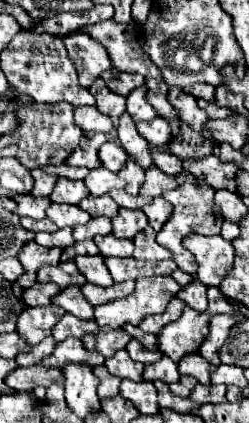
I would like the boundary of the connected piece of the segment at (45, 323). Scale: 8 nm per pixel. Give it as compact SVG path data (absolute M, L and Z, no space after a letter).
M56 305L46 307L26 307L18 317L18 333L26 337L30 345L40 343L44 337L50 335L52 327L64 317L64 309Z

